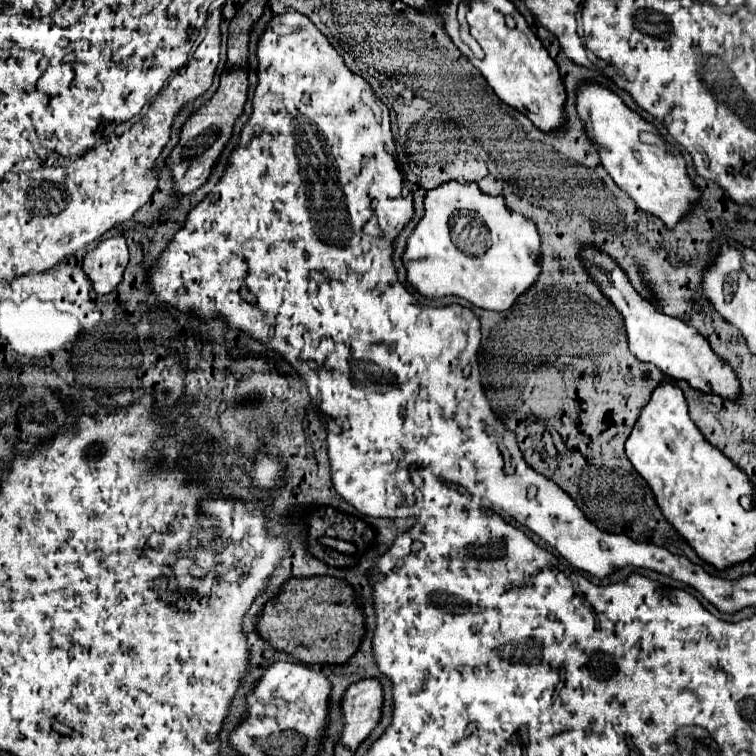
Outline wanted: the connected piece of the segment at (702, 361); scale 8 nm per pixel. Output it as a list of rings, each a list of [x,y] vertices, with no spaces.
[[[590,242],[584,244],[580,248],[580,260],[582,260],[588,276],[600,288],[600,292],[606,294],[606,298],[622,314],[630,352],[640,362],[654,364],[664,374],[668,374],[668,376],[672,376],[676,380],[686,380],[696,390],[714,392],[714,394],[720,394],[722,398],[738,398],[738,394],[740,394],[738,376],[732,372],[732,368],[728,364],[724,364],[712,352],[708,340],[704,336],[700,336],[698,330],[686,326],[682,320],[678,320],[674,316],[666,316],[650,300],[642,298],[632,288],[626,272],[622,268],[618,268],[616,260],[612,260],[610,256],[606,256],[596,244],[590,244]]]

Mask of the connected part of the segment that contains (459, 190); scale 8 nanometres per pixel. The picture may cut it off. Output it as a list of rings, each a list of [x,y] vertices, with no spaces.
[[[450,180],[432,190],[426,190],[424,216],[408,236],[402,264],[406,268],[408,282],[428,298],[454,294],[478,308],[500,312],[510,308],[514,300],[536,282],[540,274],[538,256],[540,240],[532,220],[512,214],[506,208],[502,196],[484,194],[474,182],[460,184],[456,180]]]

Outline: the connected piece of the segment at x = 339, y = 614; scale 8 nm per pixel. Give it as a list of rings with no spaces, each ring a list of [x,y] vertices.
[[[330,576],[290,578],[282,584],[276,602],[284,606],[284,612],[264,612],[256,620],[256,632],[272,648],[304,664],[344,664],[358,650],[364,636],[364,616],[356,608],[354,590],[348,582]]]

